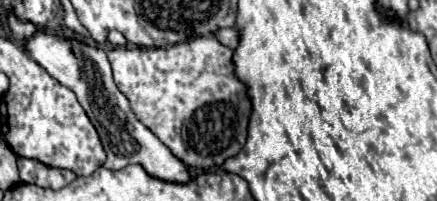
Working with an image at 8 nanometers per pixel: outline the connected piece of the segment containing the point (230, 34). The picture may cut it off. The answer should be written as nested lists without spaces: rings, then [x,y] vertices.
[[[221,28],[215,33],[215,36],[220,43],[228,48],[235,49],[238,45],[237,30],[235,28]]]

